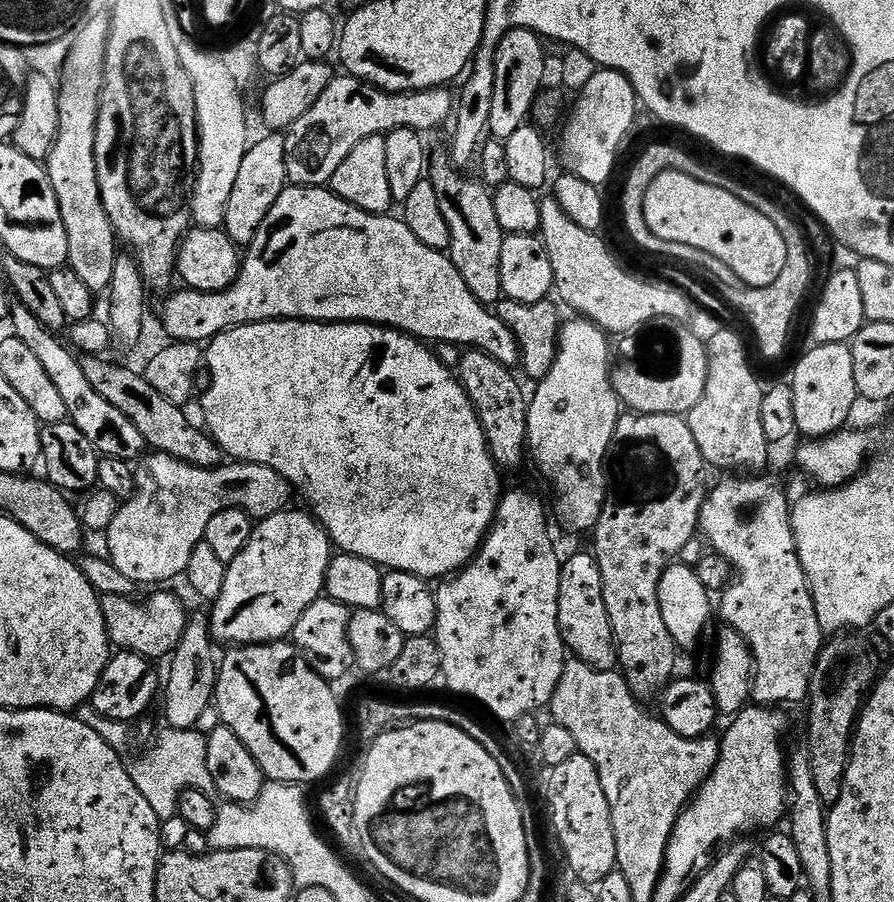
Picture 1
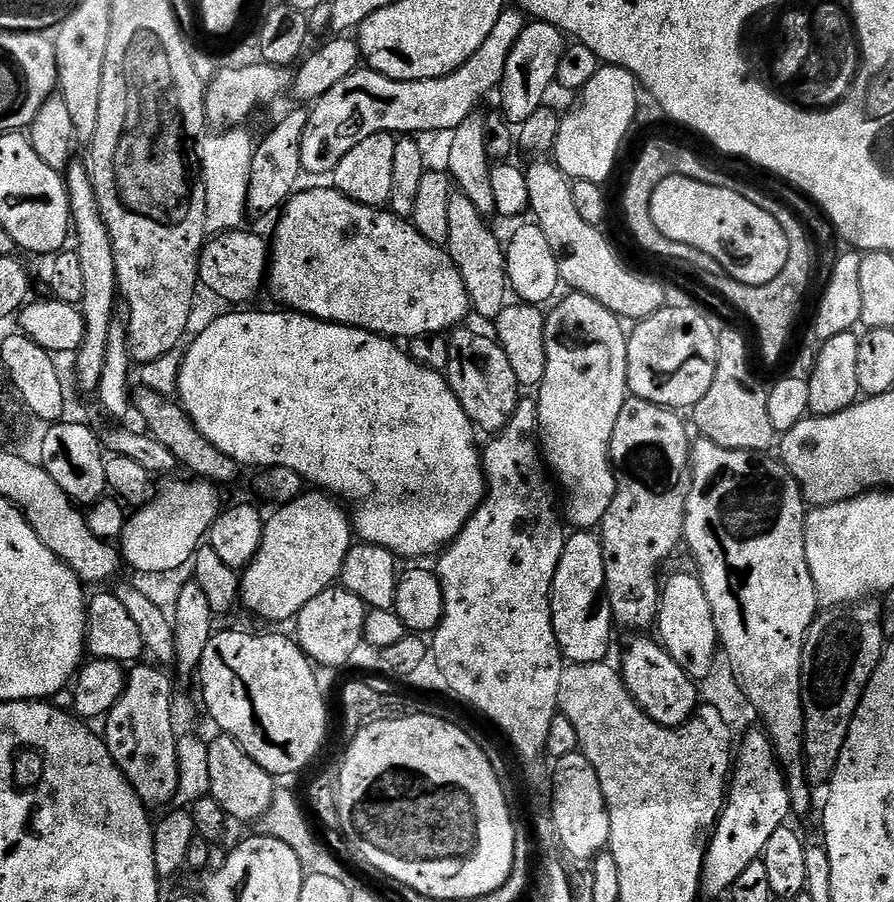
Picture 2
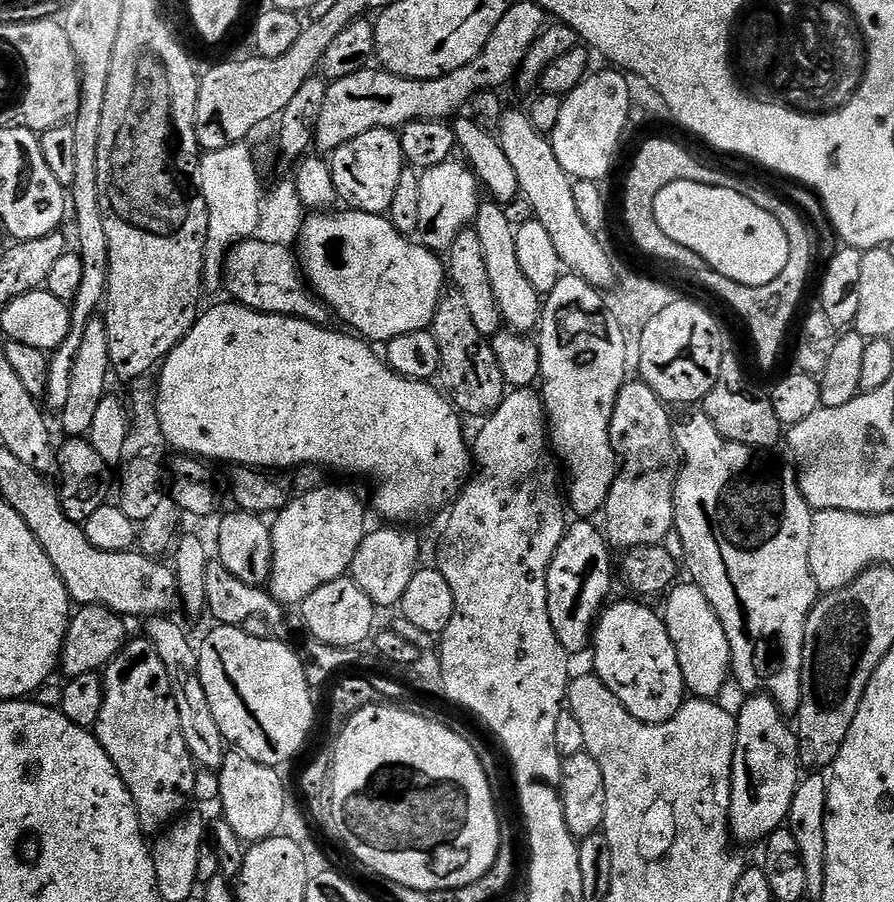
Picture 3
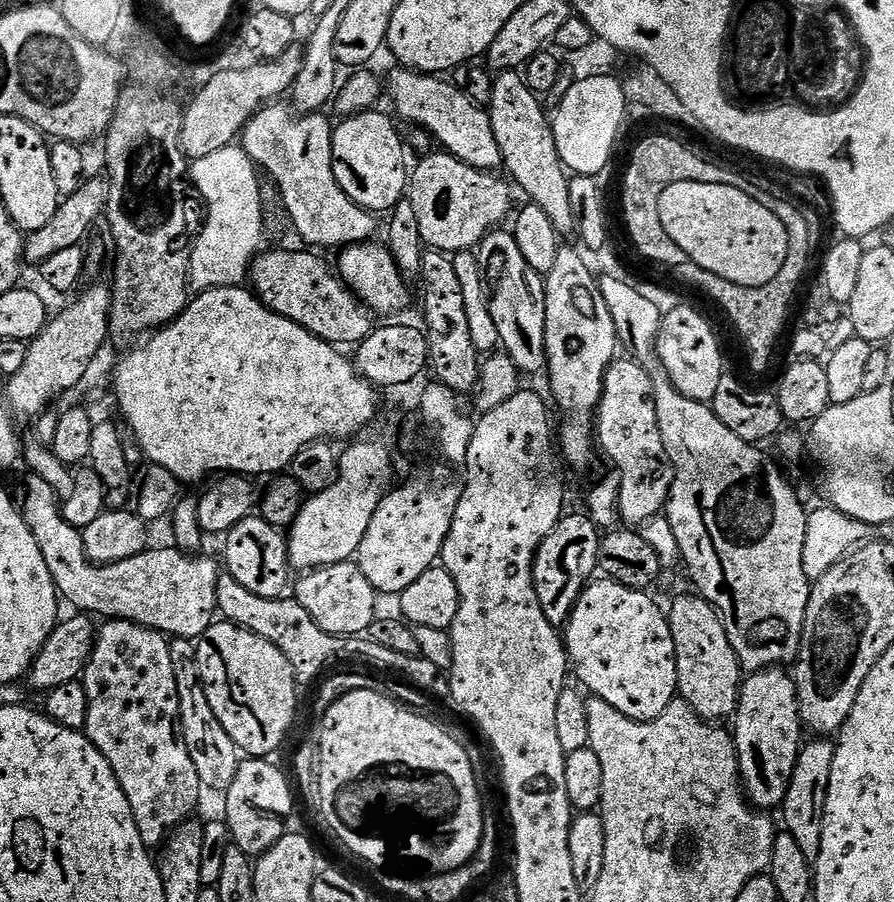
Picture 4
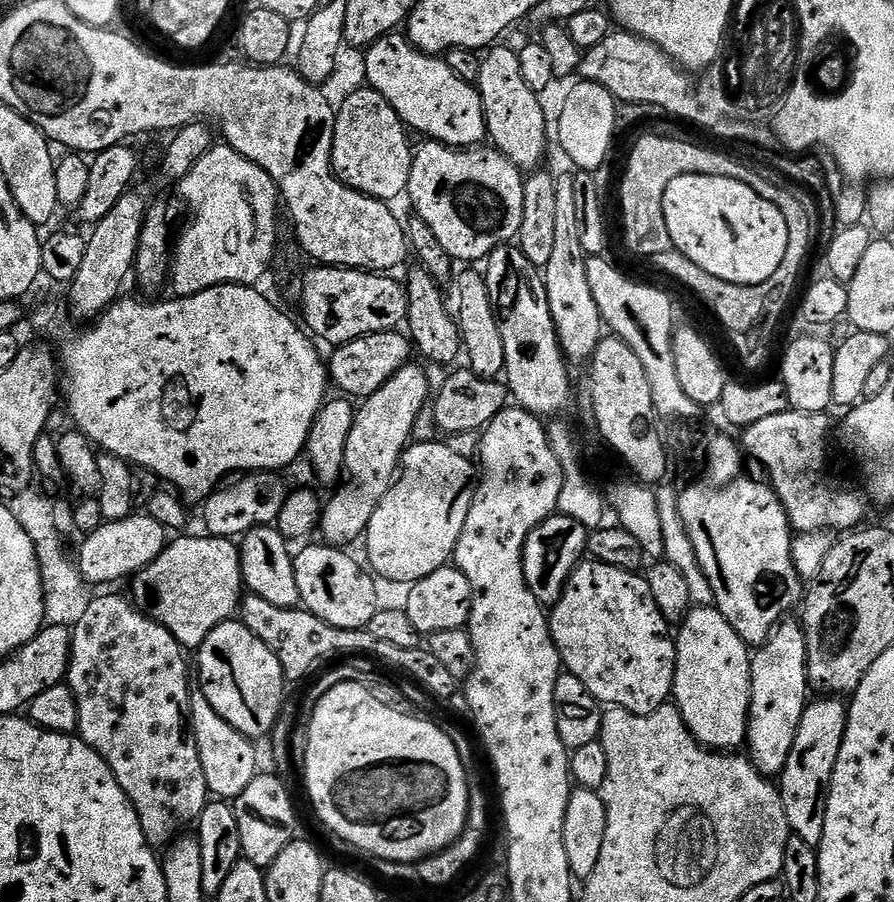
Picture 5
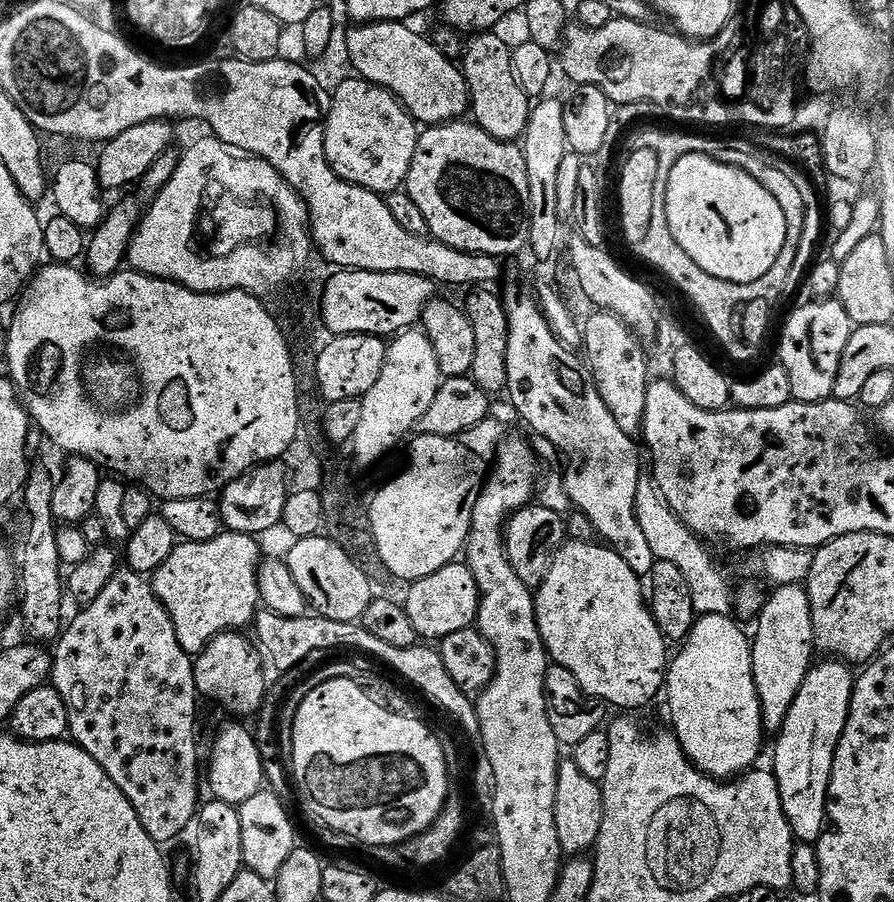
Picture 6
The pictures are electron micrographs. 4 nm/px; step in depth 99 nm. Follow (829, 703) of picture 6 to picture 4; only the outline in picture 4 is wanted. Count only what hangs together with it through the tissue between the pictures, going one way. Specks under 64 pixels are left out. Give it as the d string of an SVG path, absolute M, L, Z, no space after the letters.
M812 738L800 750L800 757L794 766L794 774L790 778L790 786L786 790L786 798L782 805L784 812L783 827L794 836L794 841L802 848L802 852L811 862L815 862L822 846L822 822L826 810L826 798L830 786L830 766L834 766L836 745L828 738Z

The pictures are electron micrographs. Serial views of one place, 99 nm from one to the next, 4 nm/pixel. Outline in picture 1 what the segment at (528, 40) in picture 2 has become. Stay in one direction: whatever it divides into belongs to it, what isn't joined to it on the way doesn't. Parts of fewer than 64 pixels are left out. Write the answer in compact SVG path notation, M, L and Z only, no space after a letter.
M515 28L503 36L496 50L492 79L490 122L488 132L493 139L508 140L531 117L536 97L546 74L546 52L543 39L536 32Z

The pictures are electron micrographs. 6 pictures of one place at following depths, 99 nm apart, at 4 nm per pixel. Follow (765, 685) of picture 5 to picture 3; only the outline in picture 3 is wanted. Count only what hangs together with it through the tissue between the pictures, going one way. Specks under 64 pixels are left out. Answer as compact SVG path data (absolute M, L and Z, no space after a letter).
M752 694L741 706L736 716L736 745L734 746L734 762L732 763L732 797L730 798L730 814L728 823L733 837L740 840L763 841L773 831L785 827L790 814L790 802L794 802L794 794L802 779L800 762L800 742L797 733L787 724L785 713L767 694Z

